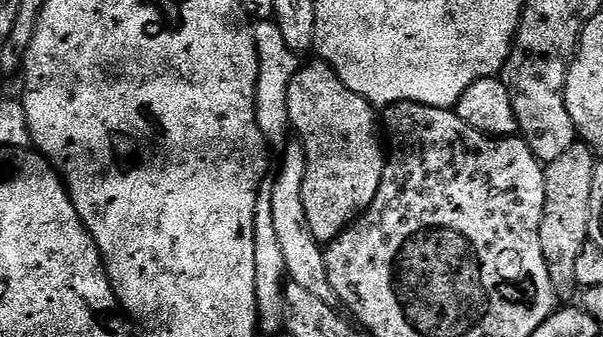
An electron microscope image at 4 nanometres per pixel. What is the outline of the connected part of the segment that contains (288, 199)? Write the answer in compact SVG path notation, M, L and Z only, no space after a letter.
M294 143L283 153L283 166L279 169L279 178L270 186L273 195L273 231L277 231L277 243L281 243L281 255L285 255L286 276L299 285L307 285L314 277L326 278L324 246L311 234L307 226L305 203L303 202L303 184L307 170L307 153L302 144Z

